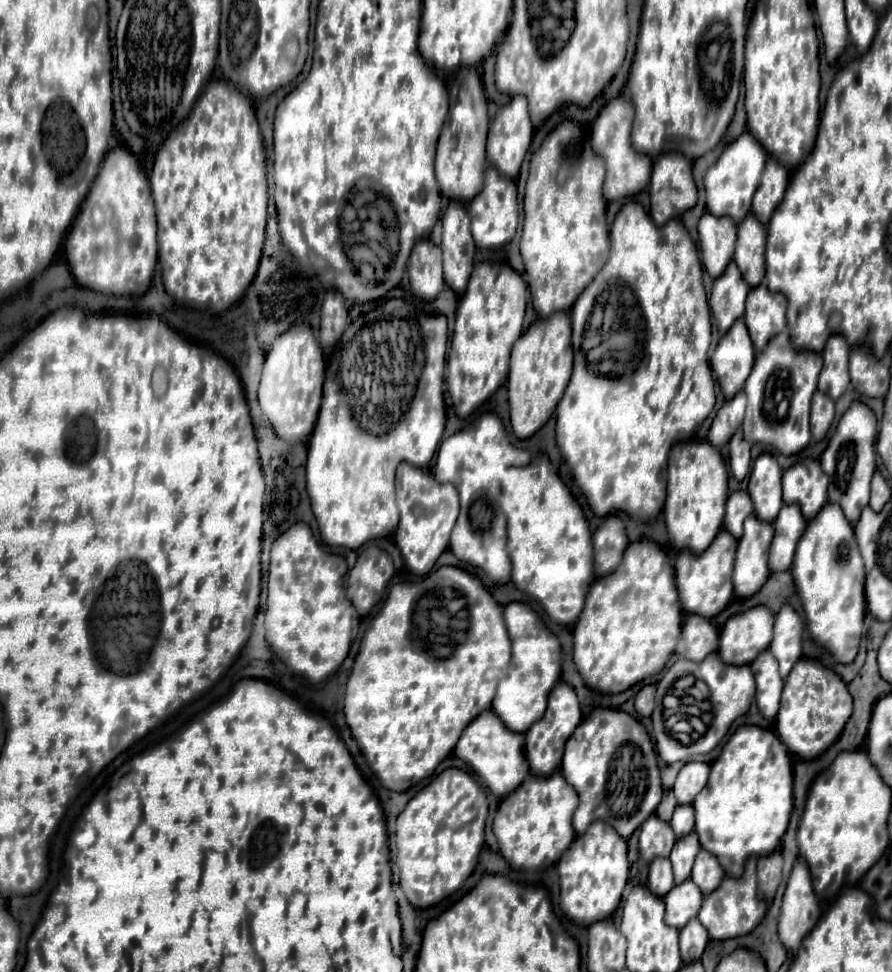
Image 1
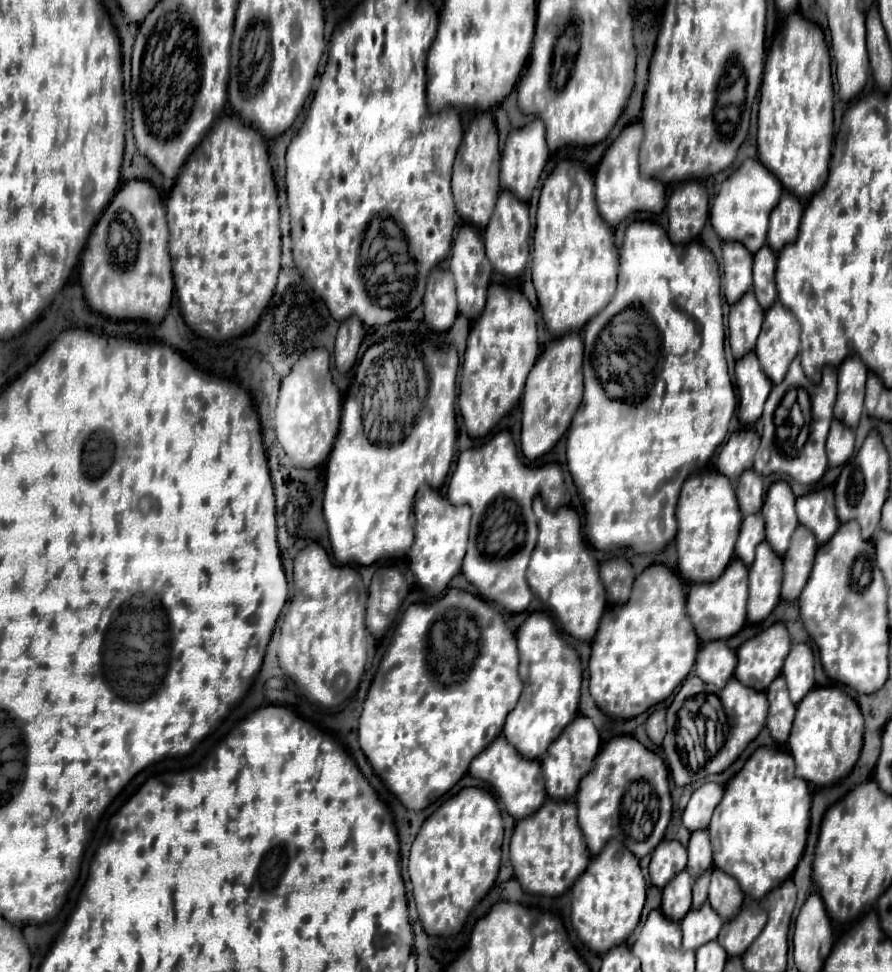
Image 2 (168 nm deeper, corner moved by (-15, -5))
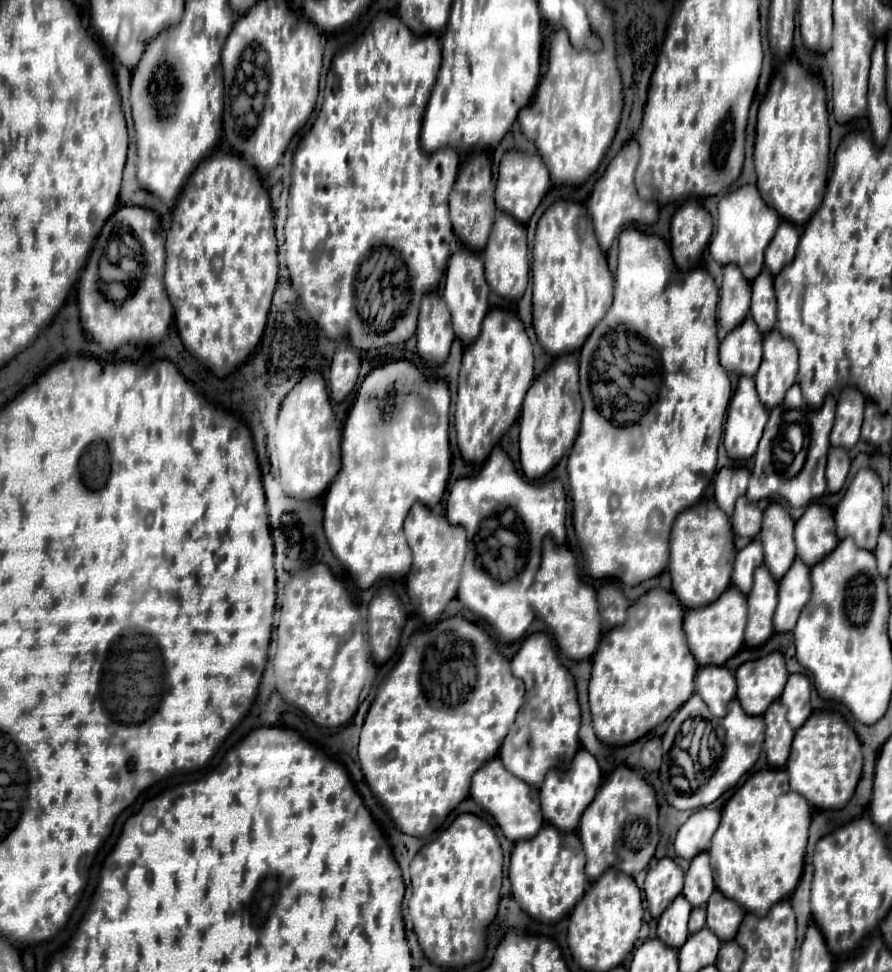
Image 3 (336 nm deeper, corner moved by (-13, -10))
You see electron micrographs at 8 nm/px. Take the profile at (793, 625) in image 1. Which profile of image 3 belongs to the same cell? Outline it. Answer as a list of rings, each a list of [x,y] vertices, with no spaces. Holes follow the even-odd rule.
[[[789,675],[785,691],[781,695],[781,703],[787,707],[787,719],[793,729],[799,729],[813,713],[809,705],[811,683],[805,675]]]

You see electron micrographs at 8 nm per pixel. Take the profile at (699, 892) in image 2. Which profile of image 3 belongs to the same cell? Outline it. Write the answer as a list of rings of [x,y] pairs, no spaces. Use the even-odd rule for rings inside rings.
[[[697,907],[691,911],[689,919],[689,933],[697,933],[705,927],[705,907]]]

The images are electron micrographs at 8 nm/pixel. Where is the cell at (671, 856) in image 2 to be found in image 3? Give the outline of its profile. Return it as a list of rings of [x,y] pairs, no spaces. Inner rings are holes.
[[[669,857],[657,861],[647,871],[645,901],[647,901],[647,911],[651,913],[653,919],[659,919],[665,907],[669,907],[669,903],[673,903],[677,895],[681,895],[683,877],[685,877],[683,871]]]

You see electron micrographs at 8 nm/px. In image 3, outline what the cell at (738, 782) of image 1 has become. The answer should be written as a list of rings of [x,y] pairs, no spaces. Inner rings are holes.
[[[765,769],[749,777],[725,803],[719,829],[711,839],[711,867],[717,889],[743,911],[765,915],[775,903],[791,897],[801,873],[813,809],[789,787],[787,771]]]

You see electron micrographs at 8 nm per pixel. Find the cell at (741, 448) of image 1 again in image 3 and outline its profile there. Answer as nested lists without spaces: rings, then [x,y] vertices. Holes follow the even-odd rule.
[[[745,497],[737,499],[731,521],[737,537],[757,537],[761,531],[761,511],[755,503],[747,503]]]

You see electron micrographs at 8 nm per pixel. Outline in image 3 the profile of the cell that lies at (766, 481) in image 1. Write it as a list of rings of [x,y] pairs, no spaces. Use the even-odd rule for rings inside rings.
[[[771,503],[767,507],[759,539],[763,543],[765,567],[773,579],[781,581],[797,557],[793,541],[793,519],[781,505]]]

